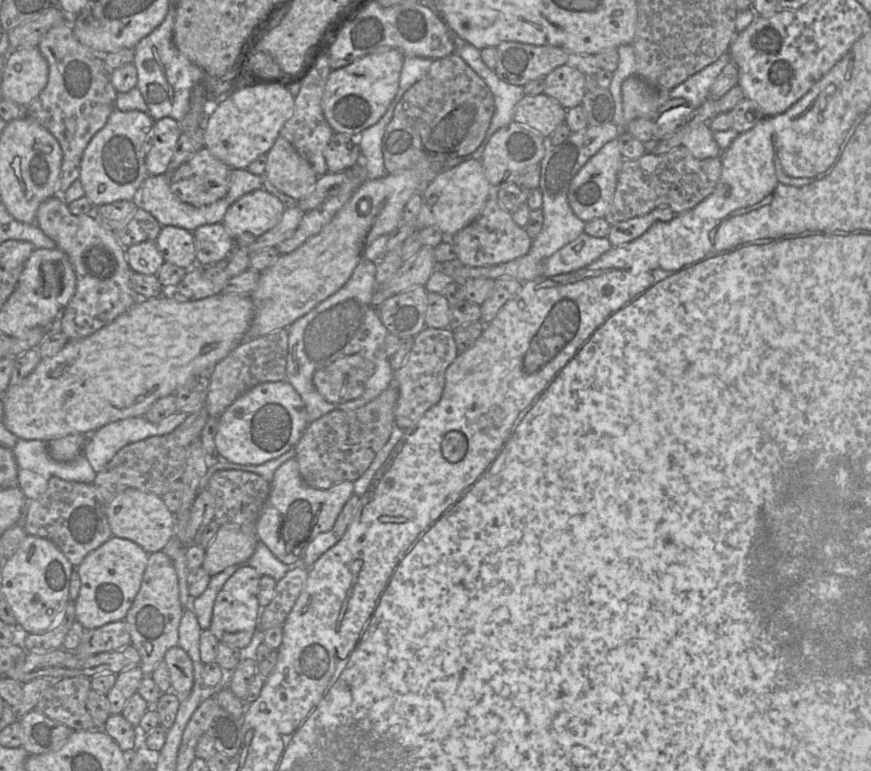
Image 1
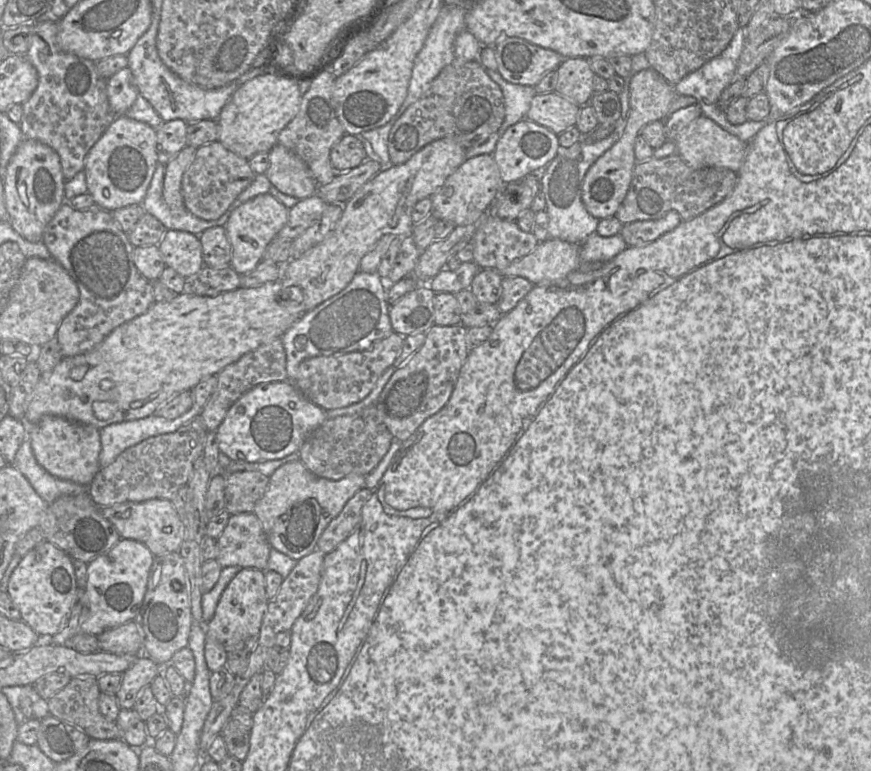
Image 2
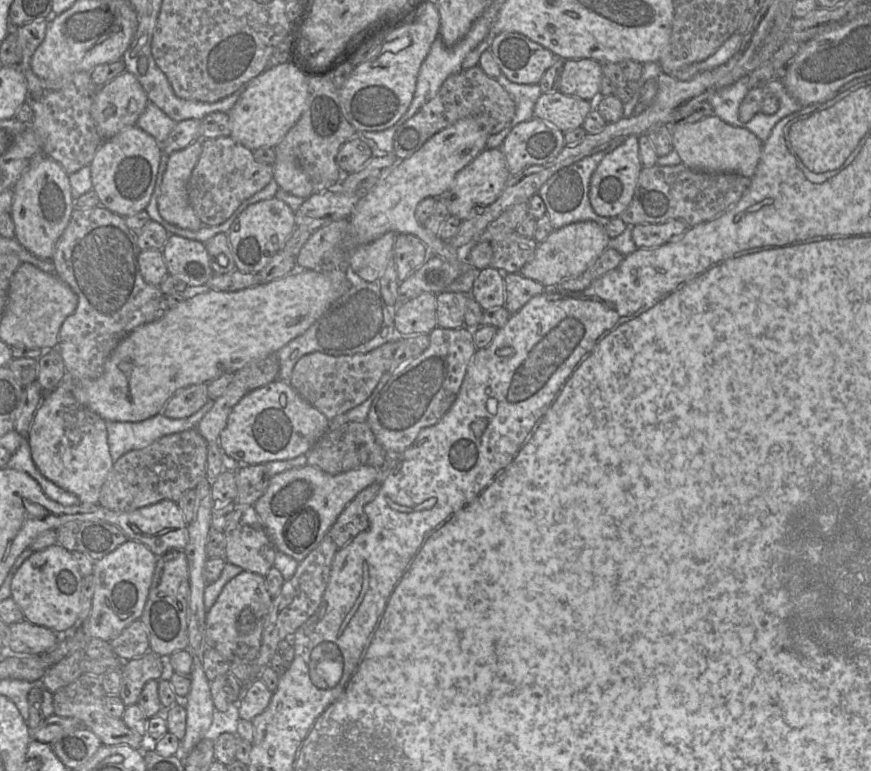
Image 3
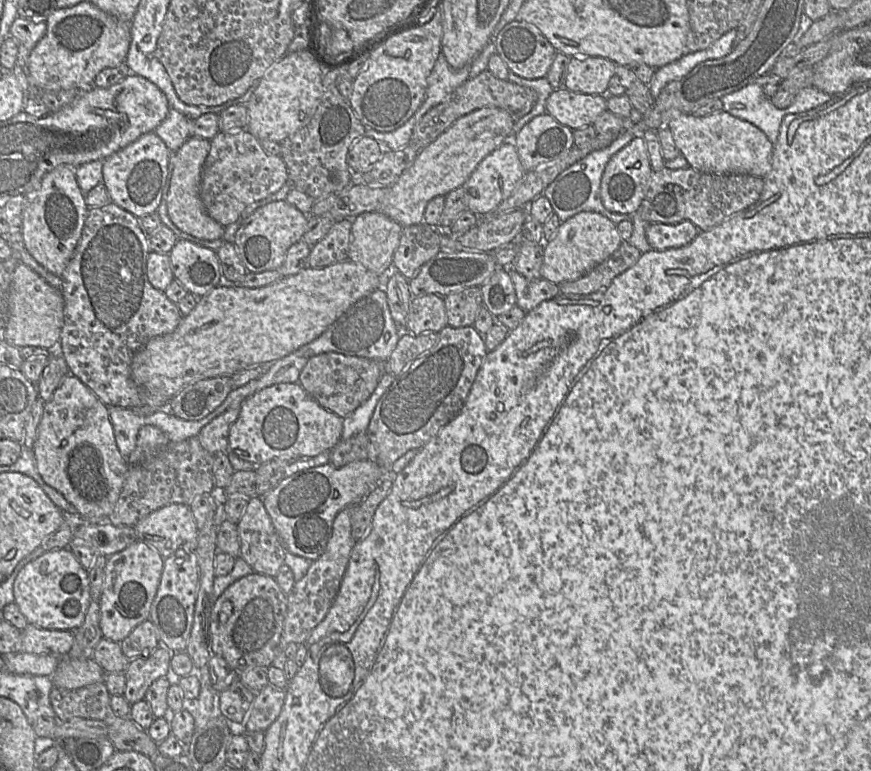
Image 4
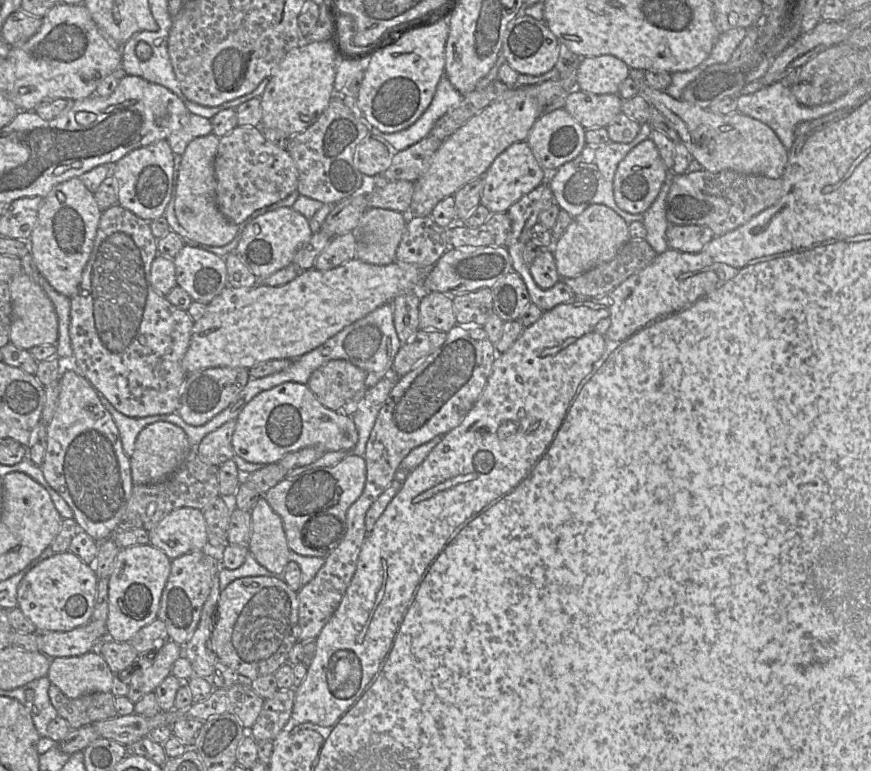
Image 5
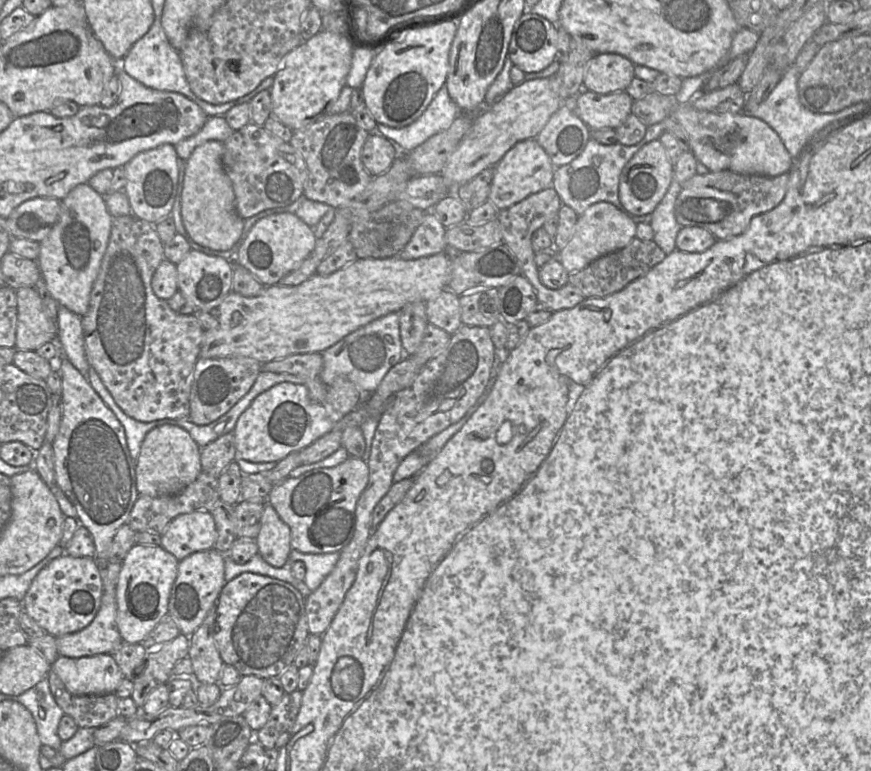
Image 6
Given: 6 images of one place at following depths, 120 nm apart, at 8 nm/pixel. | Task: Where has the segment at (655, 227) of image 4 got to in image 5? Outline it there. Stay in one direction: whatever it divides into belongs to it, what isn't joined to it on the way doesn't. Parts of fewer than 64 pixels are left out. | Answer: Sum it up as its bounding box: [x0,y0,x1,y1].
[666,225,715,253]

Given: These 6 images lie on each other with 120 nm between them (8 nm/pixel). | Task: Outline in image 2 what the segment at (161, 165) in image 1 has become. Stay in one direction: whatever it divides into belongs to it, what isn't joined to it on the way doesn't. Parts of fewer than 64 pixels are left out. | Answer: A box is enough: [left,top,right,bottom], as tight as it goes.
[156,119,188,165]

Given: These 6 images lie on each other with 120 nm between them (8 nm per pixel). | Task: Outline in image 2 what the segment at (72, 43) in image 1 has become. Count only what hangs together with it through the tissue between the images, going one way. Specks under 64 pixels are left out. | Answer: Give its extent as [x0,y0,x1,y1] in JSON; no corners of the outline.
[19,15,116,181]

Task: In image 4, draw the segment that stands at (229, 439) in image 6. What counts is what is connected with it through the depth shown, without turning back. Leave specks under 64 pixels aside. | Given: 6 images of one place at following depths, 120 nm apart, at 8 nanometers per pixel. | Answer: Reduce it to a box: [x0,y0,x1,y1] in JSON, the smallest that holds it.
[197,406,240,454]

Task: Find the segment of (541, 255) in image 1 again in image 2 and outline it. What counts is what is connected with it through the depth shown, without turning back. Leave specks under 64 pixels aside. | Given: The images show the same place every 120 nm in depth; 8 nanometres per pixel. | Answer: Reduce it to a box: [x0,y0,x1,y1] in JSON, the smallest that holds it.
[541,53,651,244]

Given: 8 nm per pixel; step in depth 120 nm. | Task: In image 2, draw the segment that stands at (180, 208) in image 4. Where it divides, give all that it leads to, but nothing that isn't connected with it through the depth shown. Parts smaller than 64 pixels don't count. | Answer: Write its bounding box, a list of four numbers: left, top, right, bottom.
[162,145,196,209]

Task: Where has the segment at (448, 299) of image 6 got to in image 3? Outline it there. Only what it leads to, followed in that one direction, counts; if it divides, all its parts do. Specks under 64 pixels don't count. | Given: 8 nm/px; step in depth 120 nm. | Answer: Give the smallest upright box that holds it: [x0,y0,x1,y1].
[394,293,437,338]

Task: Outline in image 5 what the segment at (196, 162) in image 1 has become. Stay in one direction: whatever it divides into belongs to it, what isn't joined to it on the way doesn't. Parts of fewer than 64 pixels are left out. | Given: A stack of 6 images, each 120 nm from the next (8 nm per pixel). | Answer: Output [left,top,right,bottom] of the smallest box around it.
[214,126,298,225]

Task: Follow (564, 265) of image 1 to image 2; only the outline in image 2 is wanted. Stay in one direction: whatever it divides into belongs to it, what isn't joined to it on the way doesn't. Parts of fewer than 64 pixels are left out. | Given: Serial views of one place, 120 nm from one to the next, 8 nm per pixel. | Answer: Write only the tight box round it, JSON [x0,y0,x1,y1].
[580,232,627,263]

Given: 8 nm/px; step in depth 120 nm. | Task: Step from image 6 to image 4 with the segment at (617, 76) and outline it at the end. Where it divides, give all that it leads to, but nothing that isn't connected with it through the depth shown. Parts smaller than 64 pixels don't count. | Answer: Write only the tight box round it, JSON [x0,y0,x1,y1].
[565,56,616,95]

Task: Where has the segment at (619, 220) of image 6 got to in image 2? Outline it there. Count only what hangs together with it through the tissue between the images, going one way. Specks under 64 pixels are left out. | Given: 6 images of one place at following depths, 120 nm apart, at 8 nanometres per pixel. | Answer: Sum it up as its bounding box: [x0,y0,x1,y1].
[495,238,582,285]

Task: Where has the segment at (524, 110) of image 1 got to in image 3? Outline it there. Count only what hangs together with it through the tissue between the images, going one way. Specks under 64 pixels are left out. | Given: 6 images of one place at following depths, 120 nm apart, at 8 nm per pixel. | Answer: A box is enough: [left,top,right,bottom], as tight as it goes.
[534,91,594,132]

